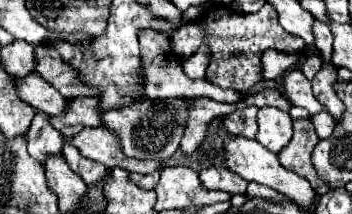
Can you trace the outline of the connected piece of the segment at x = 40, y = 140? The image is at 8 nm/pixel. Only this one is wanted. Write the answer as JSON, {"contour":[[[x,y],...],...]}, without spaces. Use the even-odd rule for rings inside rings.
{"contour":[[[37,112],[31,128],[27,132],[27,142],[29,142],[29,154],[43,162],[47,154],[61,154],[63,148],[63,136],[57,128],[51,128],[49,116],[43,112]]]}

